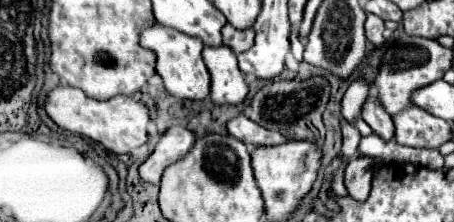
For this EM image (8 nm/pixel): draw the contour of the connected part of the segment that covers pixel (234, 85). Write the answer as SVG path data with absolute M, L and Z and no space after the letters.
M204 45L202 57L212 77L210 97L214 105L242 103L248 93L248 85L236 65L236 55L232 53L232 49L226 45L220 47Z

